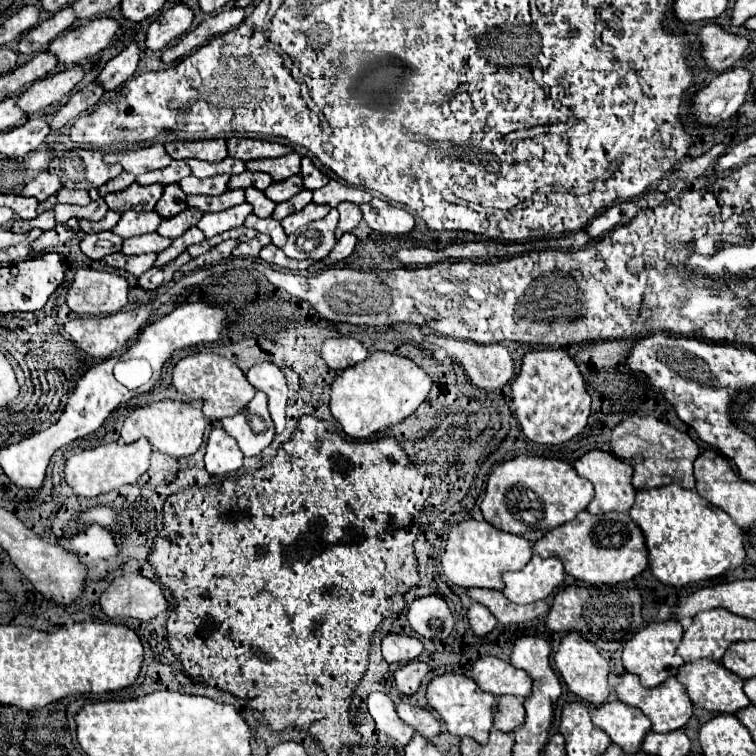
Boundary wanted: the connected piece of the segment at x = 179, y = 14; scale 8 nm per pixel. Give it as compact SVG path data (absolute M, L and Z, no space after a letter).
M178 4L166 12L162 12L148 28L146 32L146 48L152 52L158 52L166 48L170 42L180 38L192 24L192 10L184 4Z

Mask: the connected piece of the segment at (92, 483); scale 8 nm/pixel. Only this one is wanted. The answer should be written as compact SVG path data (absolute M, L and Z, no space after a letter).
M140 438L132 444L112 442L112 444L92 448L86 452L86 458L68 458L66 468L64 468L66 484L78 496L84 496L84 498L92 498L92 496L116 490L124 484L134 484L148 470L150 452L152 452L152 444L148 444L148 440L144 440L144 438Z

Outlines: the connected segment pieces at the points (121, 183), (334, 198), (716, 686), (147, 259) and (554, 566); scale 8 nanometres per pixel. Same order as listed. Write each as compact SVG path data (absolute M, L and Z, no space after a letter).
M122 172L120 176L116 176L116 178L112 178L110 182L102 184L102 186L98 188L98 192L100 192L100 196L106 196L108 192L122 192L122 190L126 190L132 182L134 182L134 176L132 176L130 172Z
M330 180L324 188L314 190L314 204L328 204L330 208L336 208L340 202L354 202L364 204L372 200L372 194L362 188L352 188L348 184L342 184L338 180Z
M700 660L696 664L684 664L684 666L680 666L680 672L676 674L676 678L680 680L680 684L686 686L686 692L692 698L692 702L706 710L736 714L738 710L742 710L750 704L748 696L742 690L744 680L740 676L736 676L734 672L726 670L722 664L712 664L710 660Z
M152 254L128 256L128 262L126 262L124 270L130 272L130 274L134 274L134 276L140 276L140 274L144 274L146 270L150 270L154 266L154 260L156 260L156 256L152 256Z
M538 554L532 556L532 560L518 572L506 572L504 574L504 582L506 588L502 590L504 596L508 596L508 600L516 602L516 604L532 604L538 600L548 598L564 580L564 566L560 560L556 558L540 558Z

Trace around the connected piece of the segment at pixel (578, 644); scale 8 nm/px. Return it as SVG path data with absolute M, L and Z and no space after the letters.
M572 632L568 634L556 656L554 656L554 664L558 668L558 672L562 674L566 686L570 688L570 692L574 692L578 698L582 698L584 702L590 704L604 704L610 698L610 686L608 686L608 662L600 656L598 648L592 646L588 640L584 640L580 634Z

